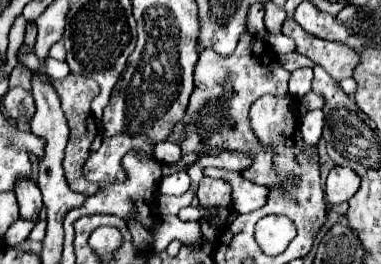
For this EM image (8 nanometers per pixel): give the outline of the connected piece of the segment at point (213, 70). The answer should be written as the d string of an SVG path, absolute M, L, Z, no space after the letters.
M245 32L233 56L219 56L209 48L199 54L195 66L195 88L185 110L185 138L179 148L181 154L199 152L199 156L217 156L219 152L245 152L251 154L251 168L241 170L245 180L261 186L283 186L295 178L279 178L271 168L271 150L265 150L253 136L249 126L249 108L263 94L287 94L289 72L279 68L263 38Z

